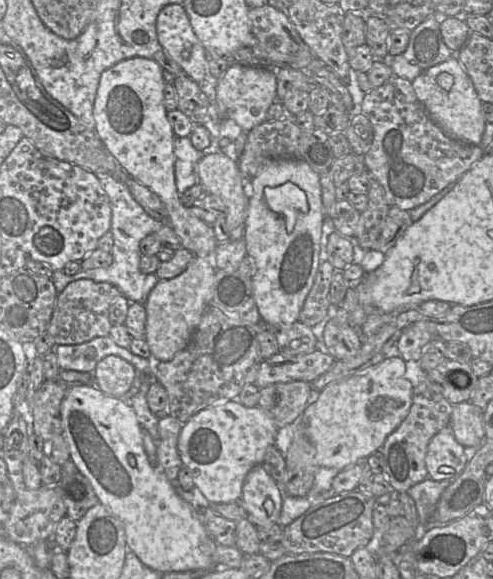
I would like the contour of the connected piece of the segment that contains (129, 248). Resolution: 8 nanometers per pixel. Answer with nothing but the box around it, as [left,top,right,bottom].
[52,173,168,304]

